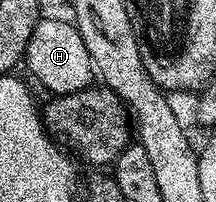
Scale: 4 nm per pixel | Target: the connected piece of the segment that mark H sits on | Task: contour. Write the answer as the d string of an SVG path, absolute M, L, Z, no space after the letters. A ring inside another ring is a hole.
M41 17L30 36L23 61L33 76L31 79L38 80L51 95L81 92L91 87L96 78L89 50L75 23L60 18Z

